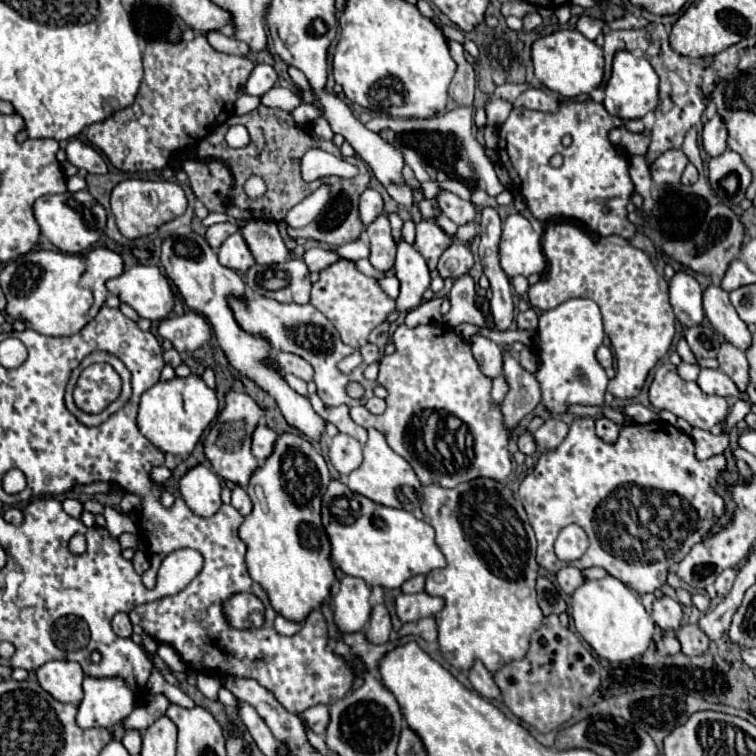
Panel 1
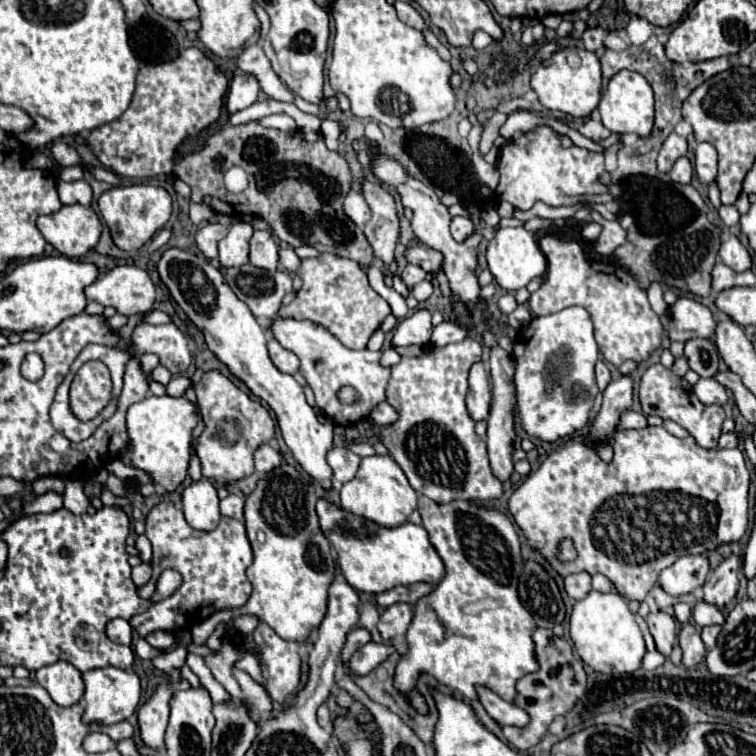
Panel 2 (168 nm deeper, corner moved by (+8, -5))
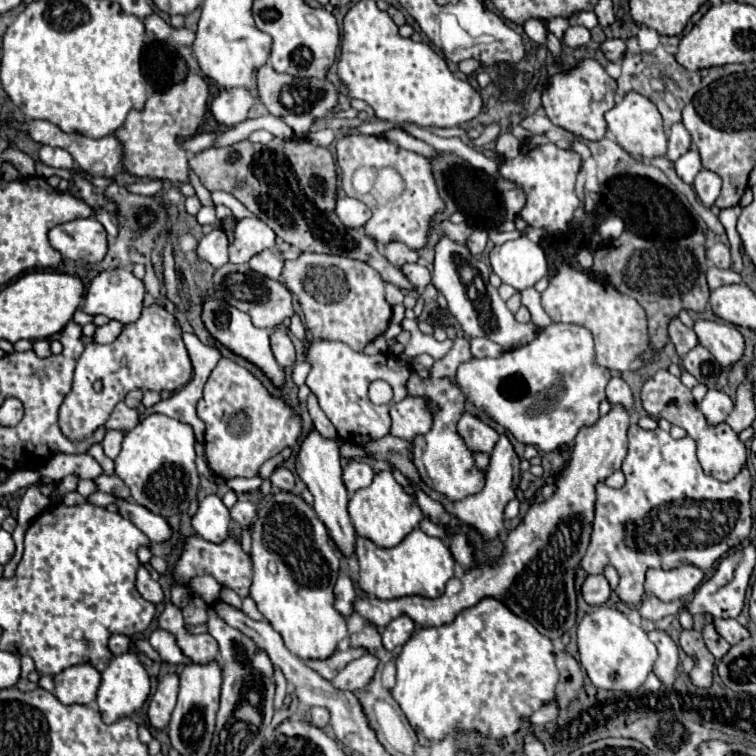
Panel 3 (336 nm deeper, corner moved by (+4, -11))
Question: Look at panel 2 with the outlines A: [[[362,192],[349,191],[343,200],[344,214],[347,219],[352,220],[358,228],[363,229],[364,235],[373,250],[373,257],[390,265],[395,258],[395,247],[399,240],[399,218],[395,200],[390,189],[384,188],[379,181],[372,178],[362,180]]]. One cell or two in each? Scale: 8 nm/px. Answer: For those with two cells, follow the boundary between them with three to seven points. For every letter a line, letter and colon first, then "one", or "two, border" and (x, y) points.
A: two, border (362, 192), (371, 212), (363, 229)

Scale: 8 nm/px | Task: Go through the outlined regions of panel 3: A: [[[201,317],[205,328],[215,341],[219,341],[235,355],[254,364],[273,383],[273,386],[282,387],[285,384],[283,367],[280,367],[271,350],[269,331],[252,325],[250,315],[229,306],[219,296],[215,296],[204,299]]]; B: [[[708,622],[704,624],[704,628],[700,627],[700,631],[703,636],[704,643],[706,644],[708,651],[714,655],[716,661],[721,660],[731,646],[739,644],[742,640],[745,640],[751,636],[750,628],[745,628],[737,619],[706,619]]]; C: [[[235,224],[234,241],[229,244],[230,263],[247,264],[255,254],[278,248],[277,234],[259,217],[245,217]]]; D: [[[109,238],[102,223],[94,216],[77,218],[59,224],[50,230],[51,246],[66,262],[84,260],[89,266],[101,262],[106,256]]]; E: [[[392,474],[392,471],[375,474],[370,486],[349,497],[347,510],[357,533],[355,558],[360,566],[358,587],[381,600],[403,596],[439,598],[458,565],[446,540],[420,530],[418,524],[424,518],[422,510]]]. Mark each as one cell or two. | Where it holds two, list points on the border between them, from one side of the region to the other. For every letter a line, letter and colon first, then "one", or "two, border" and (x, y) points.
A: one
B: two, border (712, 619), (715, 629), (731, 645)
C: one
D: one
E: two, border (419, 527), (412, 529), (392, 547), (381, 547), (367, 537), (357, 537)

